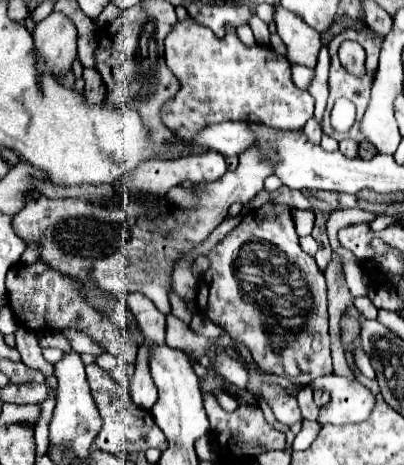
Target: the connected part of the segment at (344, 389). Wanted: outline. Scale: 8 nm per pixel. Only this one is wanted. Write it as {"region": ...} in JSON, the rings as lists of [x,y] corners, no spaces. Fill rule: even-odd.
{"region":[[[324,375],[312,383],[314,389],[328,389],[330,391],[330,403],[320,409],[318,423],[326,425],[344,425],[344,423],[360,423],[368,419],[374,395],[368,387],[362,383],[348,383],[344,377],[336,375]]]}

